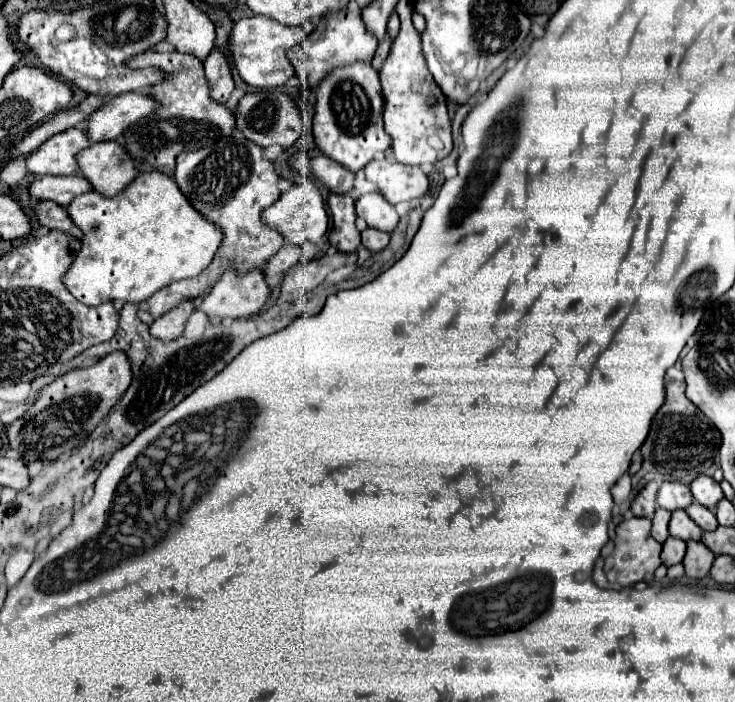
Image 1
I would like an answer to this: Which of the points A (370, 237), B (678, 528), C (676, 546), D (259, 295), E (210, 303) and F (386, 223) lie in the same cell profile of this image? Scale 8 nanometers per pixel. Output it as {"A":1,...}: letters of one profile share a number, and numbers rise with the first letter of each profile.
{"A":1,"B":2,"C":3,"D":4,"E":4,"F":5}

